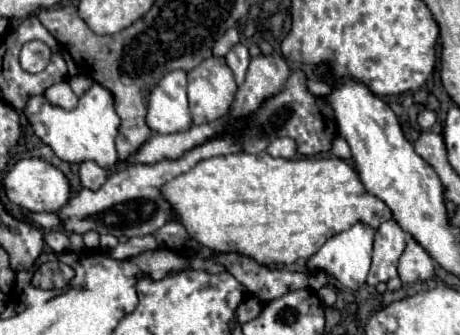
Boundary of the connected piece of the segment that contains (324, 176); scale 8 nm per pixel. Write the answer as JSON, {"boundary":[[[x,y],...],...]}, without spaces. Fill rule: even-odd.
{"boundary":[[[265,151],[263,153],[255,153],[255,155],[237,153],[237,155],[211,157],[211,159],[199,161],[189,173],[181,173],[181,177],[175,177],[173,181],[165,183],[165,189],[161,189],[161,191],[165,193],[165,199],[173,205],[173,209],[177,209],[177,221],[185,225],[185,229],[187,229],[187,233],[189,233],[191,239],[195,239],[197,243],[209,247],[211,251],[235,251],[237,249],[239,253],[245,253],[245,255],[253,257],[257,263],[267,265],[267,267],[269,265],[291,265],[299,257],[301,259],[309,259],[311,255],[315,255],[321,249],[321,245],[329,237],[333,237],[333,235],[337,235],[337,233],[353,227],[355,223],[365,223],[365,225],[377,229],[381,223],[393,219],[391,209],[381,199],[377,199],[375,195],[367,193],[365,187],[363,187],[363,183],[361,183],[361,179],[359,179],[359,175],[357,175],[357,171],[349,163],[345,163],[343,159],[339,159],[339,157],[301,157],[301,159],[281,159],[279,157],[277,159],[277,157],[271,157]]]}

